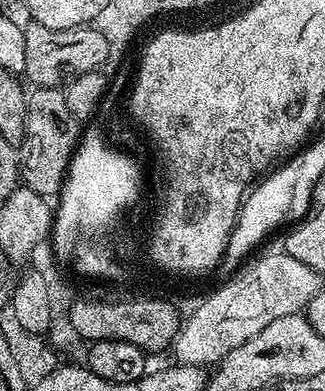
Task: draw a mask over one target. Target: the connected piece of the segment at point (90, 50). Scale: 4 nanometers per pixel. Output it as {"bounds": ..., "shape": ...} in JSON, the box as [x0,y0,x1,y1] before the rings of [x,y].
{"bounds":[23,22,110,88],"shape":[[[35,22],[24,24],[26,34],[26,70],[23,75],[29,85],[37,88],[60,88],[68,81],[87,72],[103,69],[110,46],[95,26],[54,30]]]}

